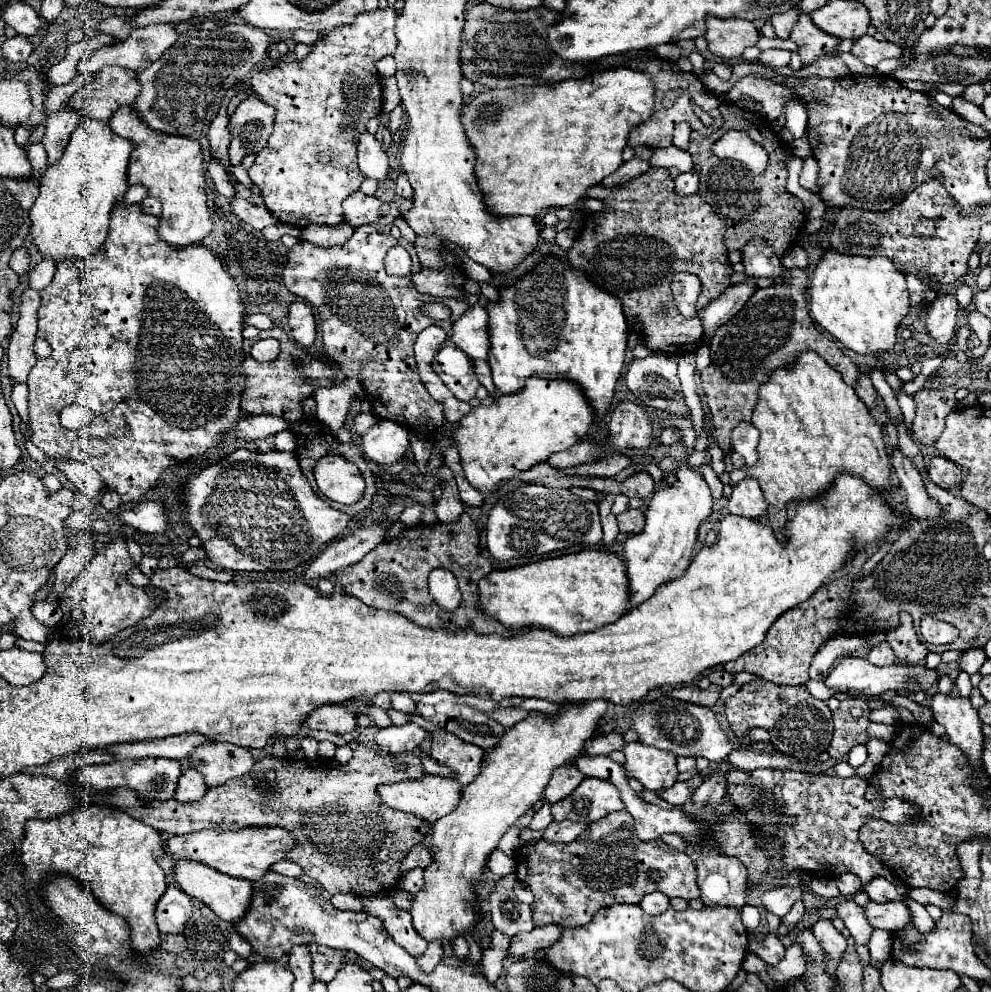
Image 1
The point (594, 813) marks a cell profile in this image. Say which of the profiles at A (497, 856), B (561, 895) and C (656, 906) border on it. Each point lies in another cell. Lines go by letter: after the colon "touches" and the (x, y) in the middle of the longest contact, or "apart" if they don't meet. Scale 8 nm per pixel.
A: apart
B: touches (607, 814)
C: apart

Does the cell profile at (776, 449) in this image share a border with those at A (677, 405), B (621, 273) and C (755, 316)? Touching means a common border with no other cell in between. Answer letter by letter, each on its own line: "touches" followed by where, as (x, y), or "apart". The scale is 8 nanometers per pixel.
A: apart
B: apart
C: touches (792, 364)

